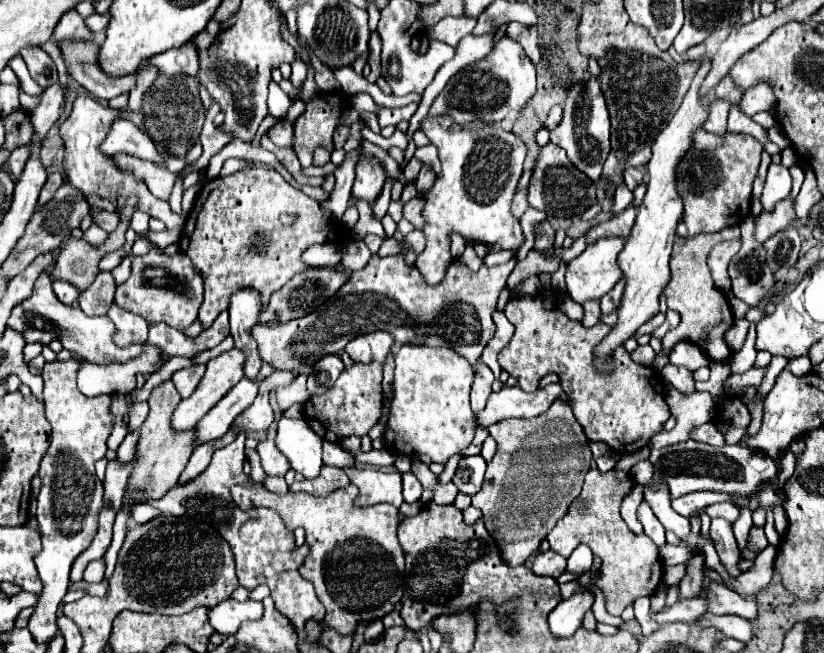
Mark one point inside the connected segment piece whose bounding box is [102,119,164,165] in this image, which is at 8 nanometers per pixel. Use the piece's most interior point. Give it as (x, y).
(124, 136)

